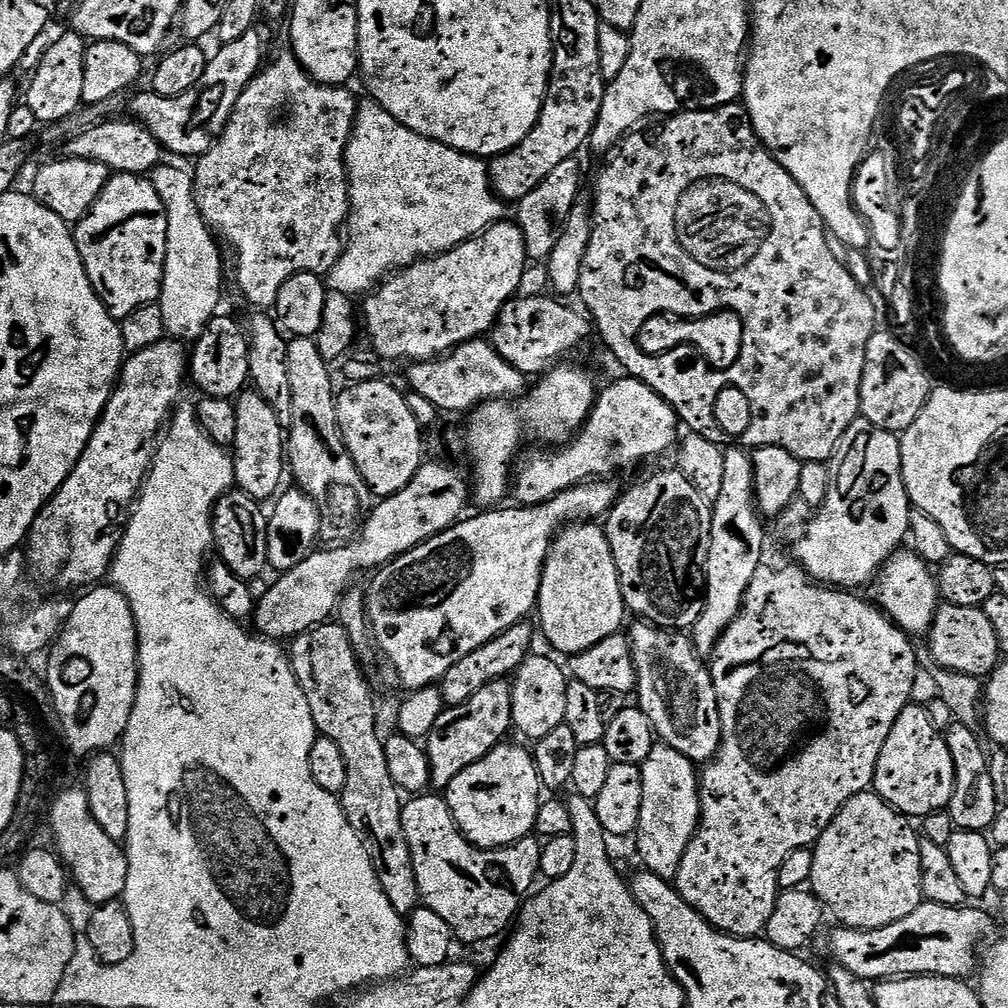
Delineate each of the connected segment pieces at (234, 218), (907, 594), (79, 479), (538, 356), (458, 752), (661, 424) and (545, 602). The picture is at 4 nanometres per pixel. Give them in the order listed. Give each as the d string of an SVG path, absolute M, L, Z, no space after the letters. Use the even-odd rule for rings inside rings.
M291 51L284 53L276 61L265 63L255 78L242 90L242 98L234 106L228 125L224 127L224 133L220 135L216 145L205 156L195 161L194 179L196 182L196 201L202 218L209 228L225 245L232 247L236 255L236 284L240 292L256 307L256 310L268 310L273 307L278 298L278 290L282 290L282 282L299 272L315 272L327 274L338 262L342 251L342 229L348 219L348 171L344 165L346 146L350 142L352 127L356 121L356 109L358 100L352 97L351 87L337 86L335 84L320 84L312 78L312 75L296 61Z
M898 550L891 556L878 573L875 585L878 607L894 624L913 638L922 637L929 631L936 609L940 605L939 587L930 574L929 565L912 550ZM880 584L880 585L879 585ZM880 599L880 600L879 600Z
M175 338L162 339L154 346L146 346L146 350L131 353L125 359L124 365L120 368L120 376L116 379L116 386L112 390L112 396L106 402L104 413L96 423L94 434L90 434L90 442L86 442L86 450L82 450L74 470L70 470L66 482L62 482L62 486L48 501L48 505L37 514L36 521L28 531L27 563L31 571L33 568L50 587L84 590L103 581L100 579L103 576L105 579L109 573L112 558L116 554L116 545L120 543L122 532L120 523L125 519L126 509L135 501L140 485L148 476L148 470L152 466L154 445L161 439L169 423L170 413L181 399L180 391L184 388L184 380L186 384L189 372L189 353L185 345Z
M517 295L502 306L496 315L496 323L492 325L490 343L503 360L514 366L514 370L526 378L536 378L549 368L555 368L567 357L564 356L567 352L574 351L588 335L593 335L594 328L583 311L567 308L563 299L551 295L524 295Z
M507 679L495 680L486 686L482 686L482 690L475 692L460 705L445 707L433 729L430 730L426 737L426 755L431 787L436 790L447 789L448 784L454 782L454 778L458 778L458 774L462 774L462 770L466 770L466 766L470 766L474 762L478 762L486 754L490 754L490 750L497 748L507 737L504 735L508 731L511 733L513 728L512 686Z
M622 376L622 379L605 389L603 387L597 393L596 403L592 405L584 426L567 444L553 450L540 448L540 451L534 450L530 454L521 455L516 466L518 474L516 476L515 473L512 482L512 496L515 496L515 501L523 507L545 504L562 490L589 480L611 477L616 470L664 453L672 444L674 446L677 443L680 436L678 430L680 431L679 416L652 387L646 386L640 379Z
M577 522L557 532L542 570L535 611L538 616L540 612L540 628L553 648L551 651L561 652L564 658L598 646L598 642L617 635L625 627L618 566L614 566L608 533L599 523Z

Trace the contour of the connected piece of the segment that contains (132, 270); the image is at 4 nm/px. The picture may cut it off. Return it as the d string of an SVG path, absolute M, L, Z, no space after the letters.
M125 172L109 175L102 194L98 194L98 202L94 202L94 206L90 206L88 216L75 225L78 254L82 254L86 274L98 298L117 322L124 320L126 314L138 310L138 306L159 301L166 266L167 233L168 211L166 206L162 206L162 198L158 198L158 190L154 190L151 179Z

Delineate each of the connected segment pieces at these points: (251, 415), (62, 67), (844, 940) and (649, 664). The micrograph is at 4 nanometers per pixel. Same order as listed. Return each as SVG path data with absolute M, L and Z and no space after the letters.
M245 390L235 397L238 414L238 438L234 445L236 465L235 487L245 492L251 500L271 501L281 491L284 476L286 480L286 428L278 414L266 406L266 402L255 390Z
M65 30L48 49L40 56L40 65L28 84L26 102L30 110L34 110L34 118L41 125L59 125L61 122L73 119L81 111L82 74L84 73L84 55L88 49L84 37L76 32Z
M922 903L914 914L906 914L898 922L890 926L882 926L874 930L862 928L845 928L836 926L832 937L828 940L828 952L835 963L841 964L850 974L860 980L879 982L881 980L898 980L905 976L945 976L955 980L964 980L968 975L975 973L978 968L976 951L980 943L992 932L992 920L980 908L969 906L942 906L941 904Z
M636 622L632 629L627 629L626 635L628 637L628 644L632 648L632 661L636 667L636 687L634 689L635 703L645 712L646 717L650 720L650 726L653 728L655 735L659 737L663 743L668 744L674 750L678 750L678 754L682 754L686 758L690 758L693 764L703 766L710 760L715 760L720 743L722 742L722 714L718 710L718 694L714 690L714 682L712 681L712 673L709 665L705 663L691 639L683 631L669 630L667 628L657 628L655 624L647 622Z

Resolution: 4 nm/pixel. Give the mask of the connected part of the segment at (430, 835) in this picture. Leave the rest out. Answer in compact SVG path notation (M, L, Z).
M440 794L428 795L413 795L402 804L402 830L410 846L414 878L418 882L423 907L439 914L446 926L450 926L453 937L459 943L460 940L464 944L480 944L483 940L492 940L504 927L507 929L517 919L526 897L533 891L532 883L538 880L540 871L541 841L529 834L518 843L508 844L505 848L478 848L460 832L447 799Z

